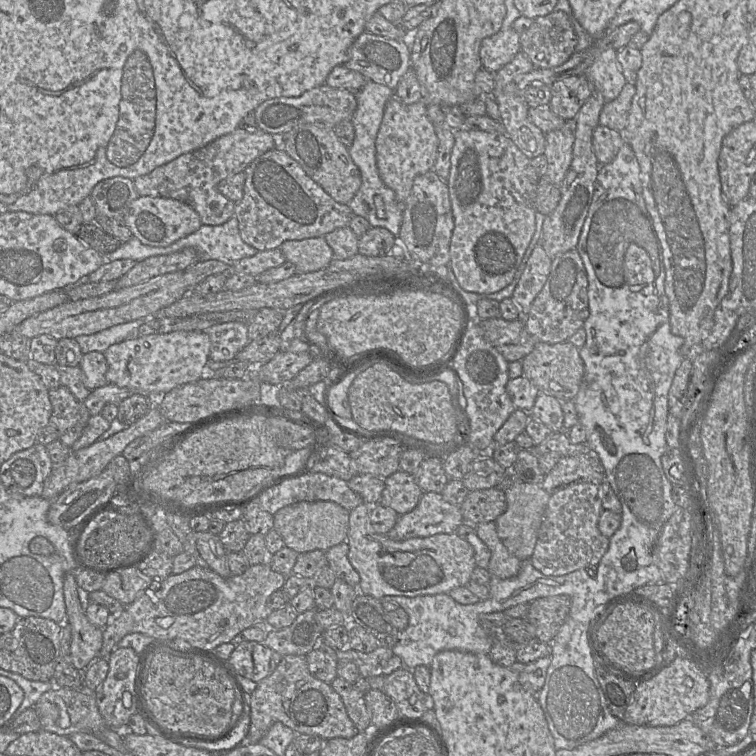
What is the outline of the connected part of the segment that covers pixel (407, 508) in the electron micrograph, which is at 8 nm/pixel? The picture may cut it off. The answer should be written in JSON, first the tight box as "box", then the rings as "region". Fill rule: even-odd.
{"box":[380,471,423,515],"region":[[[397,471],[385,479],[380,504],[392,508],[398,515],[411,512],[419,503],[423,491],[413,474]]]}

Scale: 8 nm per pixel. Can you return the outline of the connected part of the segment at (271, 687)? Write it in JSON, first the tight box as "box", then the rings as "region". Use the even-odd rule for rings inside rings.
{"box":[241,655,358,745],"region":[[[286,655],[277,668],[257,683],[250,693],[251,723],[247,737],[241,745],[257,744],[271,726],[281,722],[297,734],[317,735],[324,740],[352,738],[358,731],[349,718],[341,697],[327,684],[309,671],[306,656]]]}

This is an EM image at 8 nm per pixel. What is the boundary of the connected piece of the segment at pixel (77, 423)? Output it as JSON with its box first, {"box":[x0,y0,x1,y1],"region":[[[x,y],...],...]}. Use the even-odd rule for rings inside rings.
{"box":[49,386,91,448],"region":[[[65,386],[49,389],[49,398],[52,405],[49,423],[57,428],[58,439],[71,448],[91,415],[84,403],[77,400]]]}

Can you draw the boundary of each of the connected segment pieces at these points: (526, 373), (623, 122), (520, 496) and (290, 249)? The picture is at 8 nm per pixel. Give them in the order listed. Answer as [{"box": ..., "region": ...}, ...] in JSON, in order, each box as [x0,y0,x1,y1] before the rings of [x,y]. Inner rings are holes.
[{"box":[522,342,584,400],"region":[[[537,342],[533,350],[522,360],[522,376],[542,391],[557,400],[573,400],[577,395],[584,376],[584,365],[579,349],[570,342],[548,344]]]},{"box":[599,82,635,134],"region":[[[626,82],[618,97],[604,104],[600,113],[599,124],[623,134],[628,123],[632,98],[635,92],[635,85]]]},{"box":[496,483,550,560],"region":[[[514,483],[506,492],[507,509],[496,519],[497,534],[507,550],[519,560],[528,560],[534,552],[542,517],[550,495],[539,485]]]},{"box":[279,237,334,274],"region":[[[324,237],[285,241],[279,247],[287,261],[296,269],[296,274],[325,269],[334,258],[332,248]]]}]

